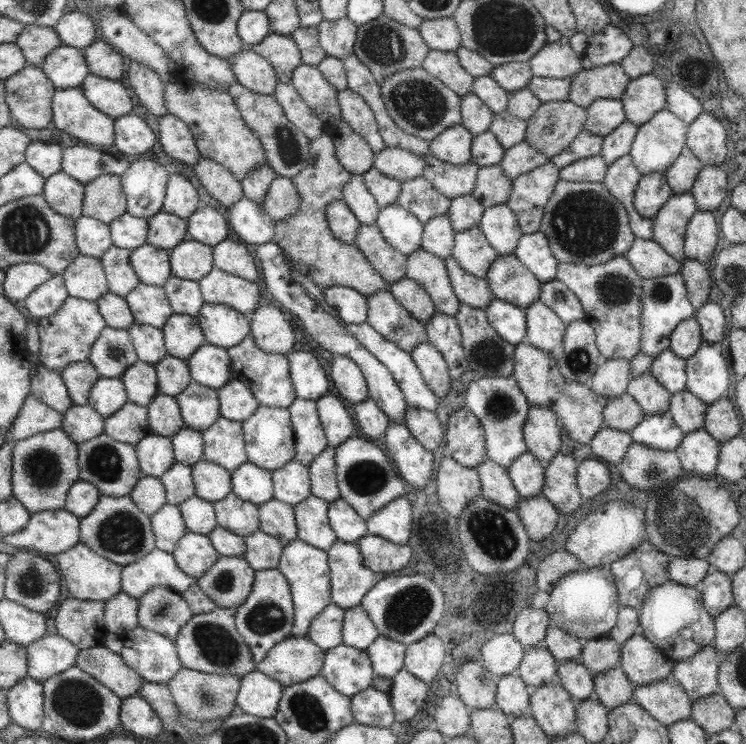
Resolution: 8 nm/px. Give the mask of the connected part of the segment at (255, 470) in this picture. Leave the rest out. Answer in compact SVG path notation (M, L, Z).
M251 462L232 472L232 492L247 502L262 505L274 498L274 472Z

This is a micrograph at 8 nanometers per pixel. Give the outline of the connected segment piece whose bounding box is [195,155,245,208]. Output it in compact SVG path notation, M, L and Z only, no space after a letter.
M201 155L195 172L202 186L221 205L231 208L245 197L242 182L226 166Z

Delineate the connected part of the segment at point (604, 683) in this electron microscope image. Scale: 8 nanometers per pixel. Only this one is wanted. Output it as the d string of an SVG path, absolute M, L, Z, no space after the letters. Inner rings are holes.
M619 666L595 673L595 695L599 703L609 712L632 699L633 685L627 681Z

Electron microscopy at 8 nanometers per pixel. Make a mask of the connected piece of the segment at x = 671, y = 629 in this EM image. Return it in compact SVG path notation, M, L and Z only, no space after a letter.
M667 580L646 594L638 611L638 633L654 644L673 663L685 661L714 639L714 619L703 608L701 595L691 586Z

